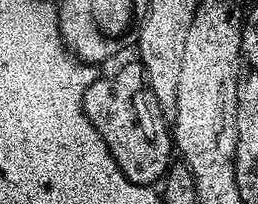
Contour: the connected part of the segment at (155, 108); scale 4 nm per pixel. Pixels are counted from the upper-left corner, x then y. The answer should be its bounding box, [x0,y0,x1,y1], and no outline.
[84,61,174,186]

